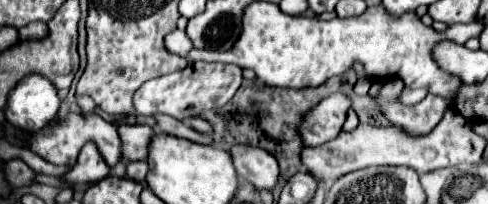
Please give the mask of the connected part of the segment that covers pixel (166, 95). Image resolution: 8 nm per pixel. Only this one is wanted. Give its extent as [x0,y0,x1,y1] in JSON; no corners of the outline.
[133,62,241,120]

